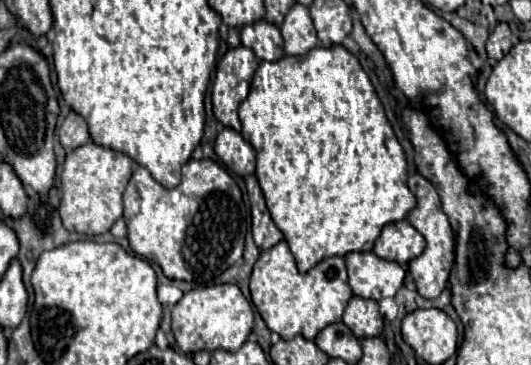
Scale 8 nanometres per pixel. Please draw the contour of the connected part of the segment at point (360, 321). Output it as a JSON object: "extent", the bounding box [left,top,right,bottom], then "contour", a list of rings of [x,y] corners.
{"extent":[342,296,384,338],"contour":[[[352,296],[342,322],[354,332],[358,338],[368,338],[368,336],[380,336],[384,328],[384,318],[378,310],[376,300],[366,300],[360,296]]]}

